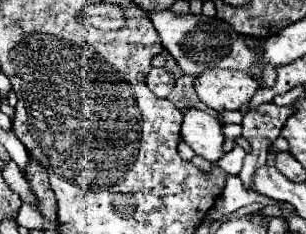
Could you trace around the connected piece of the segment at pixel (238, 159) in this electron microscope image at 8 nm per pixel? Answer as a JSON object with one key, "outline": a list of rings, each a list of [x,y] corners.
{"outline":[[[234,146],[232,152],[224,154],[224,158],[218,160],[218,166],[228,174],[238,175],[243,166],[244,156],[246,152],[240,146]]]}

